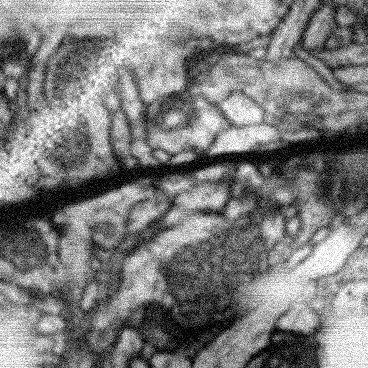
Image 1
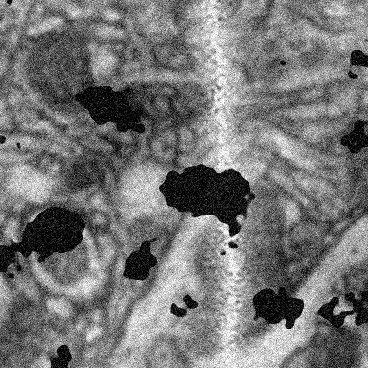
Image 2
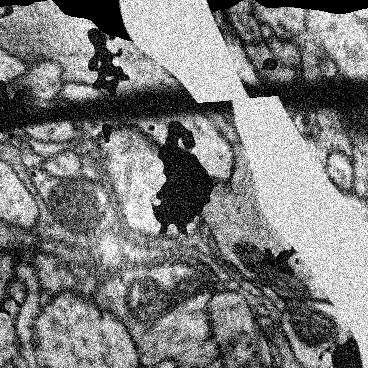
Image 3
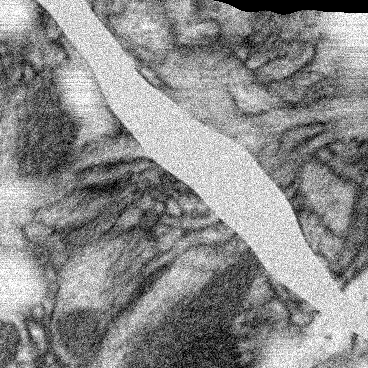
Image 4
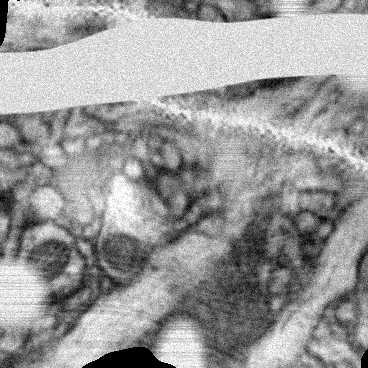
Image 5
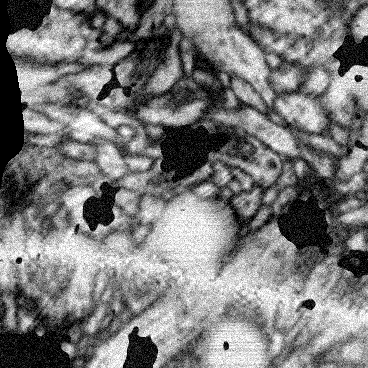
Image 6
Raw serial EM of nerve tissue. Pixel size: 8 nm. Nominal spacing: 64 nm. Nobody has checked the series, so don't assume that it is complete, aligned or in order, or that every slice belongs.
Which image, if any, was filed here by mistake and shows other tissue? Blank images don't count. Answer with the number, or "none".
3

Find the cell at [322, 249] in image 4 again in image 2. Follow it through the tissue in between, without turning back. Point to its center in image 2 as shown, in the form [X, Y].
[319, 189]

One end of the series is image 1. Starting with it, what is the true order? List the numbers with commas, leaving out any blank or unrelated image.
1, 2, 4, 5, 6

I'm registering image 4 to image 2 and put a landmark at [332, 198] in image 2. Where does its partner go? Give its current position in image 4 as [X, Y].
[324, 251]

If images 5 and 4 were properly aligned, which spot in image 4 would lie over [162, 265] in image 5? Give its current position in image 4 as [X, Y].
[123, 342]

